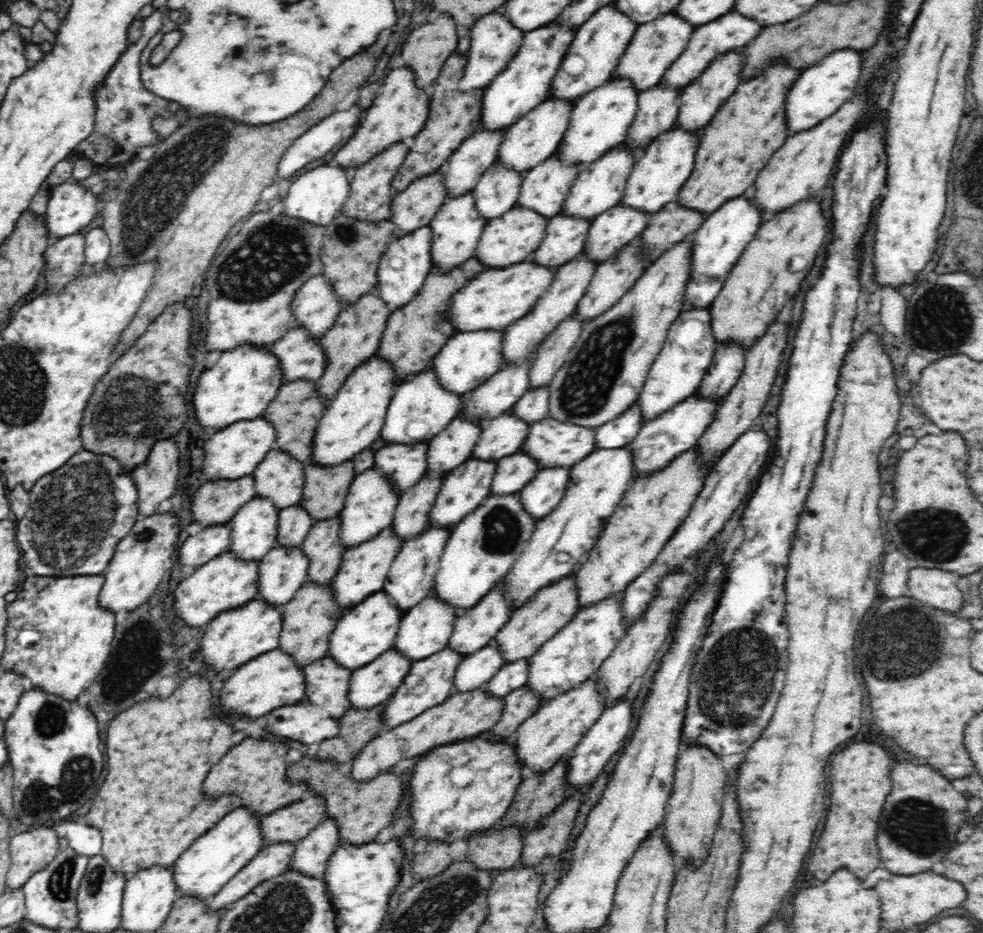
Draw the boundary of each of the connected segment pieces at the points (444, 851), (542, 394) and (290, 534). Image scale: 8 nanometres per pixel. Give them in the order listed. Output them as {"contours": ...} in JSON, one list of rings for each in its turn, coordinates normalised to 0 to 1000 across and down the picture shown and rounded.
{"contours":[[[[437,900],[434,906],[433,913],[429,917],[422,919],[418,926],[418,935],[423,943],[442,941],[461,924],[457,917],[458,906],[455,902]]],[[[558,413],[535,419],[520,438],[522,445],[537,454],[547,452],[558,444]]],[[[304,540],[287,544],[283,552],[282,584],[291,587],[306,585],[320,559]]]]}

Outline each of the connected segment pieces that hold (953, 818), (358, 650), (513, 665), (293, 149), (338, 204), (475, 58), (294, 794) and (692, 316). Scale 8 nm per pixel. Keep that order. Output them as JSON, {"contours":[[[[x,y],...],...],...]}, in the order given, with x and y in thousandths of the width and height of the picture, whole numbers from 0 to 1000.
{"contours":[[[[928,817],[911,819],[907,838],[909,842],[897,868],[893,887],[893,909],[899,924],[897,928],[909,938],[926,939],[942,935],[950,924],[960,920],[966,909],[964,905],[973,902],[970,898],[984,868],[984,853],[973,847],[967,837],[956,832],[950,823]]],[[[391,632],[377,637],[362,651],[352,654],[336,684],[335,701],[341,711],[348,716],[361,719],[365,715],[372,714],[387,701],[398,697],[404,686],[405,674],[412,656],[397,643],[397,639]]],[[[529,705],[525,710],[514,711],[491,737],[496,743],[506,745],[507,748],[514,748],[519,741],[536,733],[537,719],[537,705]]],[[[361,111],[356,118],[340,120],[327,131],[323,131],[321,135],[317,135],[313,141],[307,144],[306,148],[303,148],[302,151],[299,151],[298,154],[294,156],[293,163],[285,174],[281,191],[295,191],[295,189],[301,186],[303,182],[309,180],[313,175],[331,167],[348,150],[350,138],[354,136],[362,137],[362,134],[366,135],[366,131],[368,131],[370,124],[372,124],[372,117],[369,118]]],[[[330,176],[325,180],[315,182],[297,194],[290,213],[288,225],[293,230],[306,234],[311,238],[318,238],[319,241],[334,243],[347,229],[347,223],[355,211],[357,184],[347,176]]],[[[512,10],[499,12],[498,15],[491,16],[482,26],[478,35],[478,51],[474,58],[475,68],[472,79],[468,85],[466,93],[469,96],[480,96],[480,93],[495,93],[498,88],[517,71],[520,62],[527,56],[528,49],[531,49],[533,34],[530,29],[523,27],[517,16],[513,16]]],[[[248,793],[246,797],[242,797],[240,802],[236,802],[212,830],[210,834],[210,847],[214,847],[214,851],[226,852],[227,850],[240,851],[244,856],[244,863],[249,863],[260,869],[264,874],[264,878],[268,879],[269,875],[277,872],[279,868],[283,866],[289,866],[297,860],[303,857],[311,857],[317,849],[314,847],[313,837],[311,835],[303,835],[297,837],[293,833],[293,819],[289,817],[289,810],[291,810],[291,800],[287,795],[273,795],[273,793]]],[[[721,330],[695,332],[680,353],[678,364],[665,385],[661,400],[654,412],[650,428],[650,441],[654,452],[661,452],[667,445],[682,439],[687,432],[707,422],[724,388],[730,371],[723,353]]]]}

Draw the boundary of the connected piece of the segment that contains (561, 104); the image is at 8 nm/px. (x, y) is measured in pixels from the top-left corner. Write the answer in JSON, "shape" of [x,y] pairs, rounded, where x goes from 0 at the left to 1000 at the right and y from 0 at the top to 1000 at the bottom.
{"shape":[[[557,105],[541,119],[533,122],[523,134],[515,138],[515,146],[509,153],[506,171],[517,181],[535,186],[541,180],[555,174],[567,164],[572,148],[580,135],[585,107]]]}

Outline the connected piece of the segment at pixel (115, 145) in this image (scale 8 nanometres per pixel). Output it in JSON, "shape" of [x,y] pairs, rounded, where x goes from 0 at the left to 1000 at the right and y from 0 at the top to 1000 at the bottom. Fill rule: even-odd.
{"shape":[[[158,10],[153,17],[145,20],[144,39],[136,47],[129,49],[107,84],[106,90],[102,92],[99,100],[99,130],[96,141],[77,159],[81,167],[100,178],[124,178],[137,169],[138,158],[160,158],[169,150],[169,144],[161,139],[161,131],[177,126],[177,118],[173,118],[171,108],[157,104],[145,94],[141,77],[142,58],[151,44],[165,30],[165,19],[166,10]],[[124,121],[134,121],[134,124],[127,128]]]}

